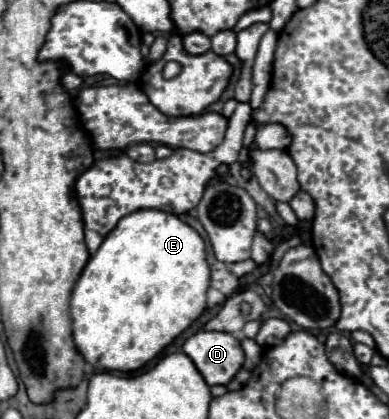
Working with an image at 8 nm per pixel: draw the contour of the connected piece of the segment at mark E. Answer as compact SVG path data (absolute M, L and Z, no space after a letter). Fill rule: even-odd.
M135 211L105 237L69 295L75 345L101 371L137 371L199 319L207 287L209 265L199 233L173 213Z

